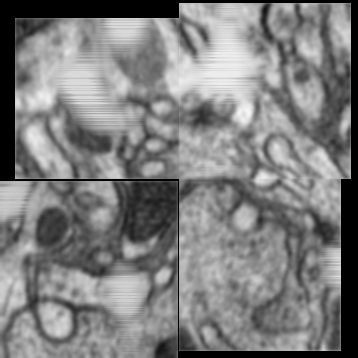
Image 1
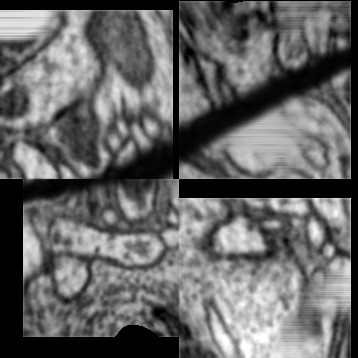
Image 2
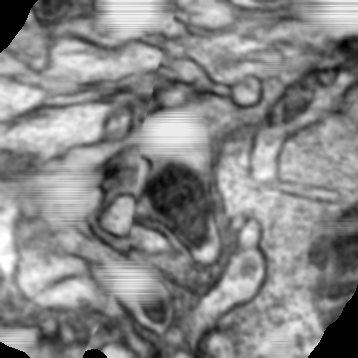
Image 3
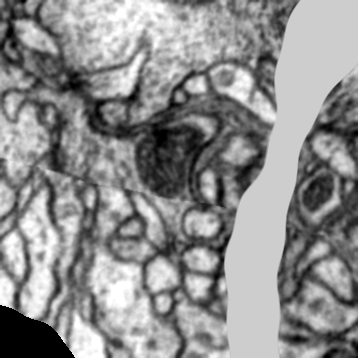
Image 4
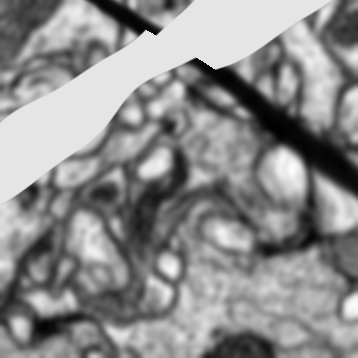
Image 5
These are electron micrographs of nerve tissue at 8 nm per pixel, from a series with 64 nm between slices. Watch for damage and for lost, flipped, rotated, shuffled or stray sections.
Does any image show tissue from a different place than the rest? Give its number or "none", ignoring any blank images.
none

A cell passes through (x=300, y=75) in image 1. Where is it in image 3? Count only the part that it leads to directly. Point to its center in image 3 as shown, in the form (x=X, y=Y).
(x=210, y=14)

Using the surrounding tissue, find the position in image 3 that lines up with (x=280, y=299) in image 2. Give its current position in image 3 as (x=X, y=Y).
(x=329, y=139)

